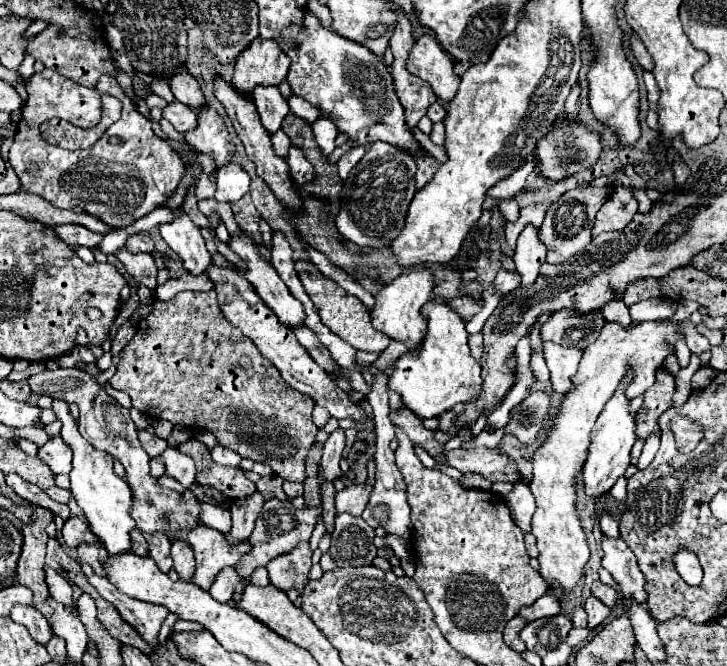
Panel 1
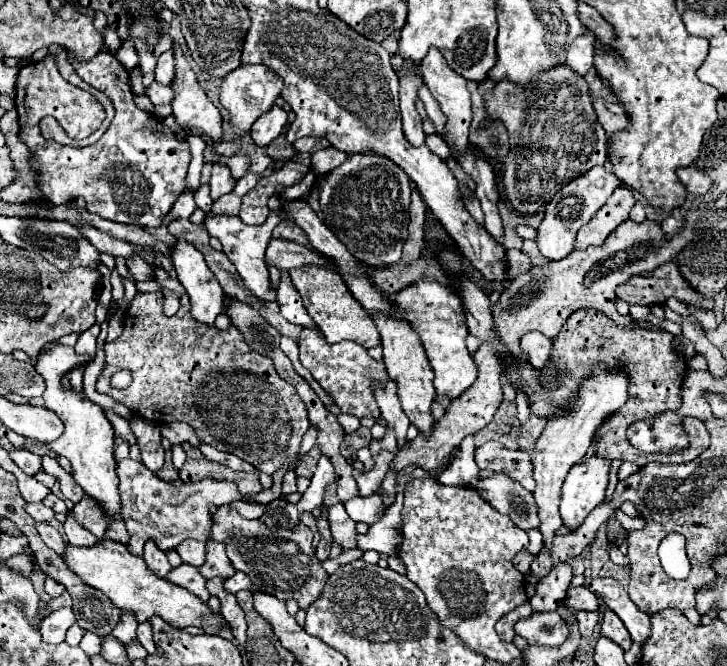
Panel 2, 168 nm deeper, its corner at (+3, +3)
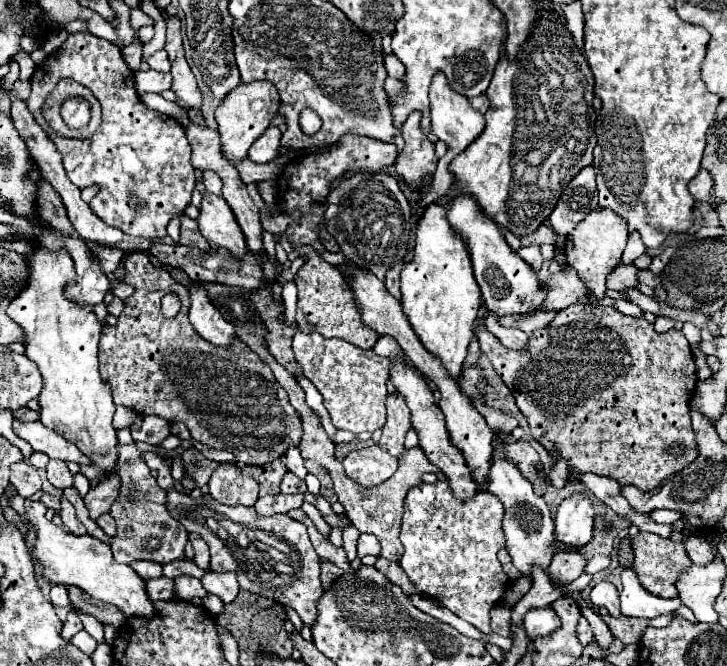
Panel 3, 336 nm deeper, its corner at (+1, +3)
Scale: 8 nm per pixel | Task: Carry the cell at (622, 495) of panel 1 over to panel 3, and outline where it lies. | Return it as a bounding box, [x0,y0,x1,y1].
[649,510,683,522]

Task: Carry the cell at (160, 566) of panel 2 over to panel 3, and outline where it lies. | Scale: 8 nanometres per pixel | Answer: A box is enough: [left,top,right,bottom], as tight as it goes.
[131,560,161,580]

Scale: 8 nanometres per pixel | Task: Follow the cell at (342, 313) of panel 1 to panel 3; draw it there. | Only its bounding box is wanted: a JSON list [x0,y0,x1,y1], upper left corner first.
[295,252,379,348]

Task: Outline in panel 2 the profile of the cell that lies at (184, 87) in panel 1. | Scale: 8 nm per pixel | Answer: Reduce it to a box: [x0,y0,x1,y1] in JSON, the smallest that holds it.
[155,50,175,86]

